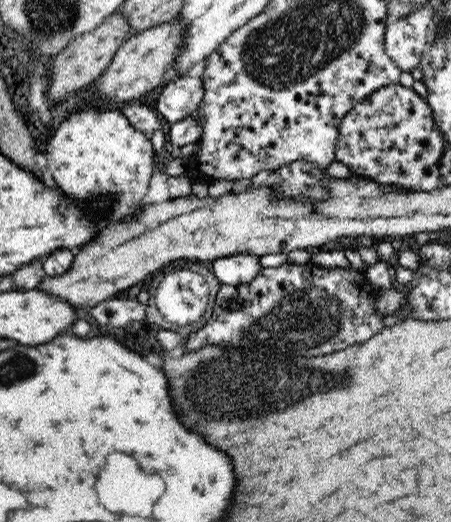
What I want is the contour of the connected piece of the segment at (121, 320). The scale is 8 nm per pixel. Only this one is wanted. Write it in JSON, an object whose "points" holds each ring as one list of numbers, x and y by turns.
{"points":[[113,298,111,300,104,300,96,306,89,307,90,316,99,325,106,326,112,324,122,328,132,320,144,322,147,320,146,314,147,305,144,302,134,300,133,298]]}

